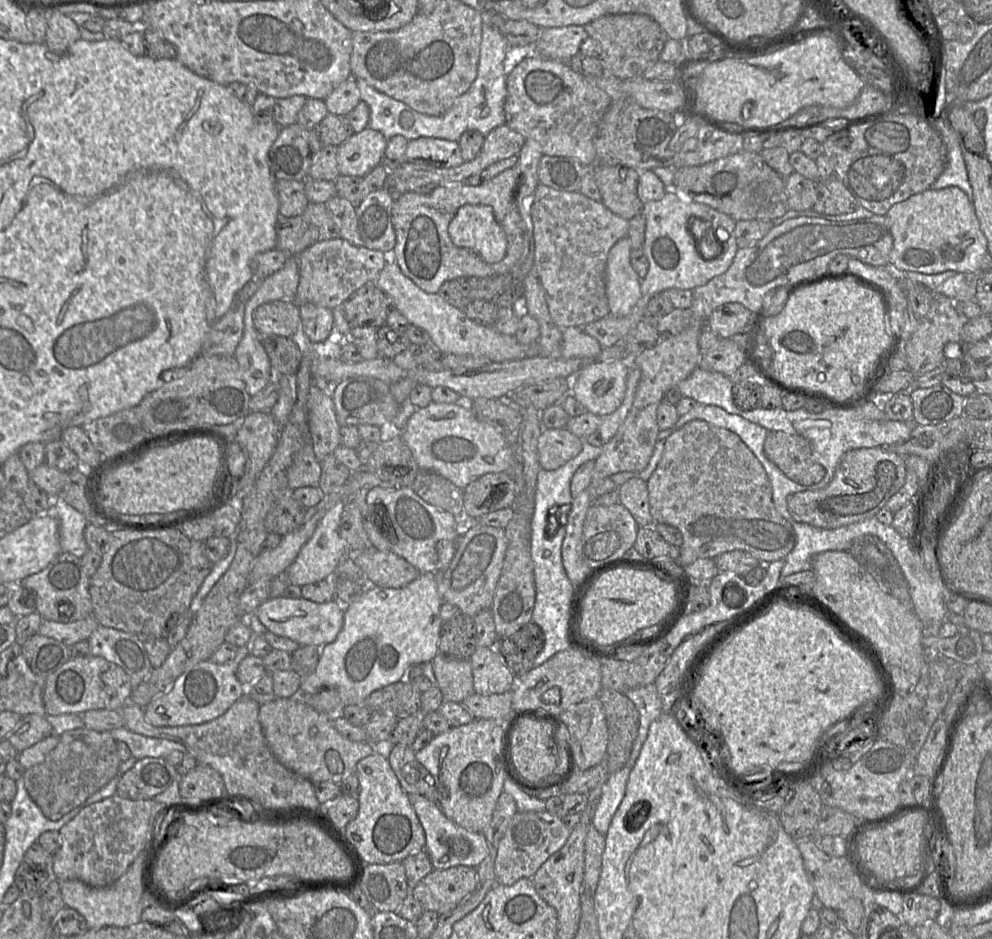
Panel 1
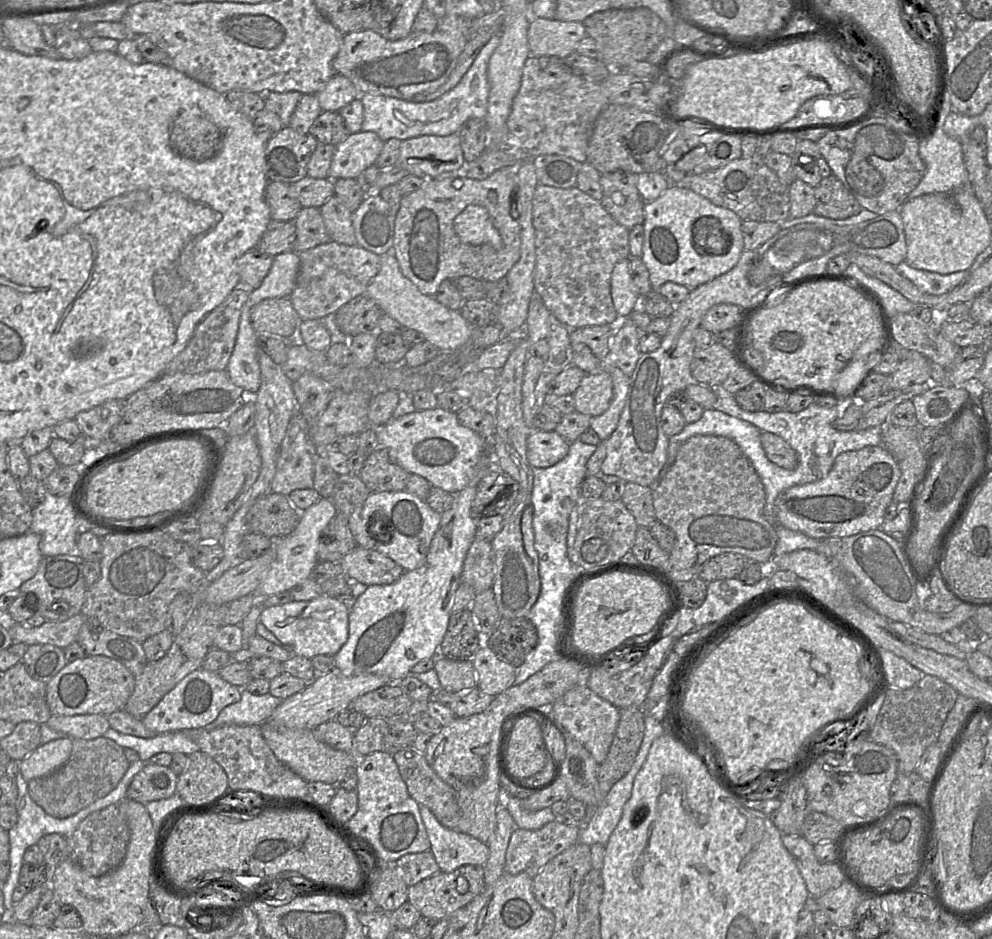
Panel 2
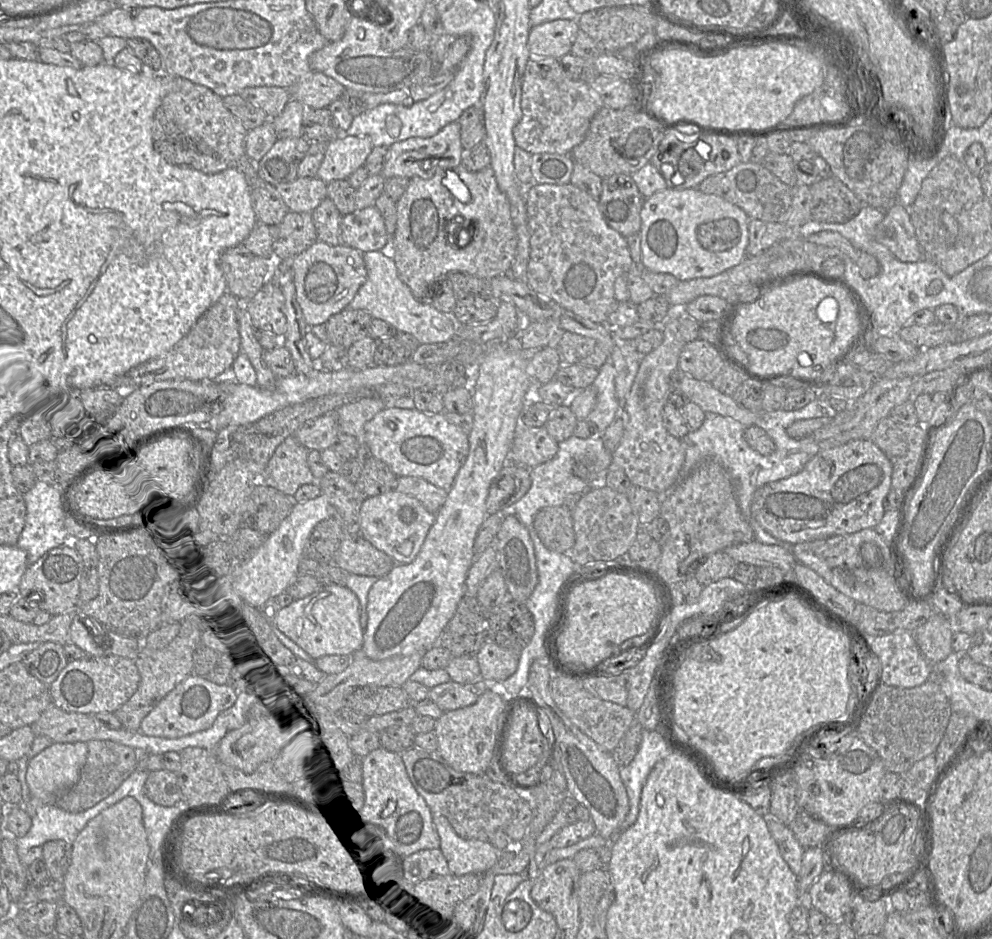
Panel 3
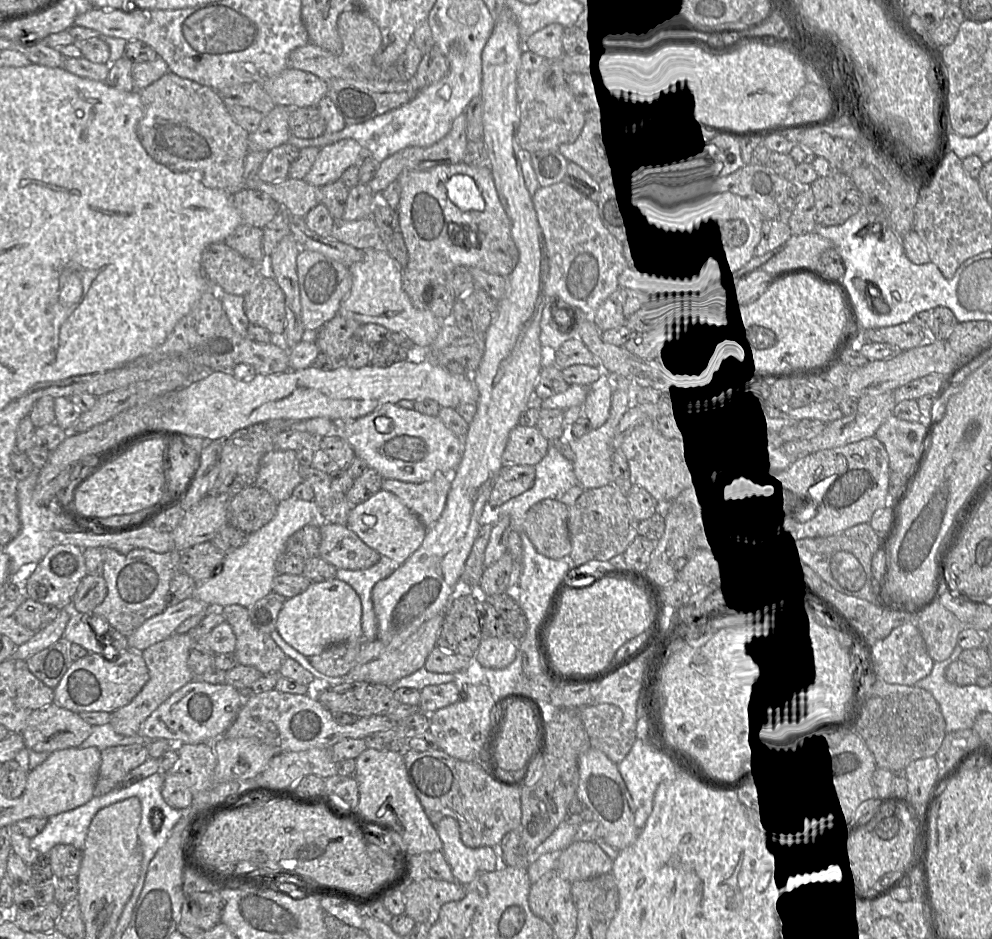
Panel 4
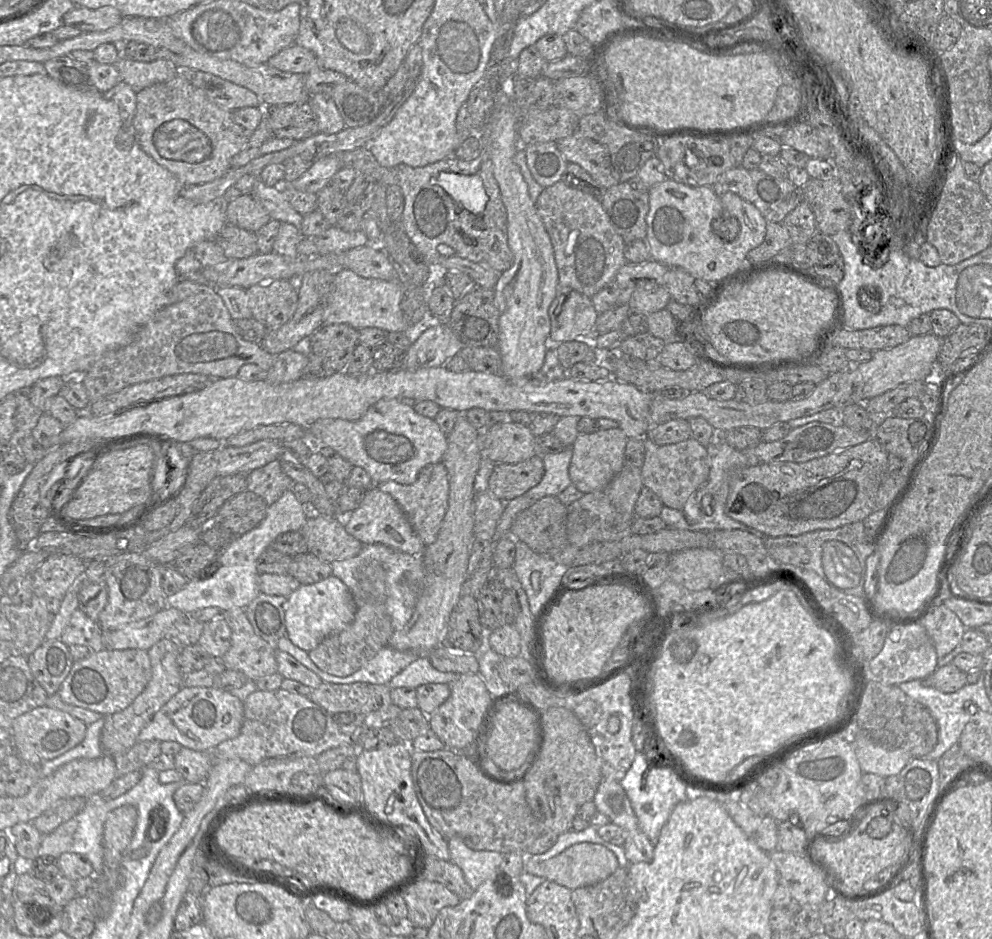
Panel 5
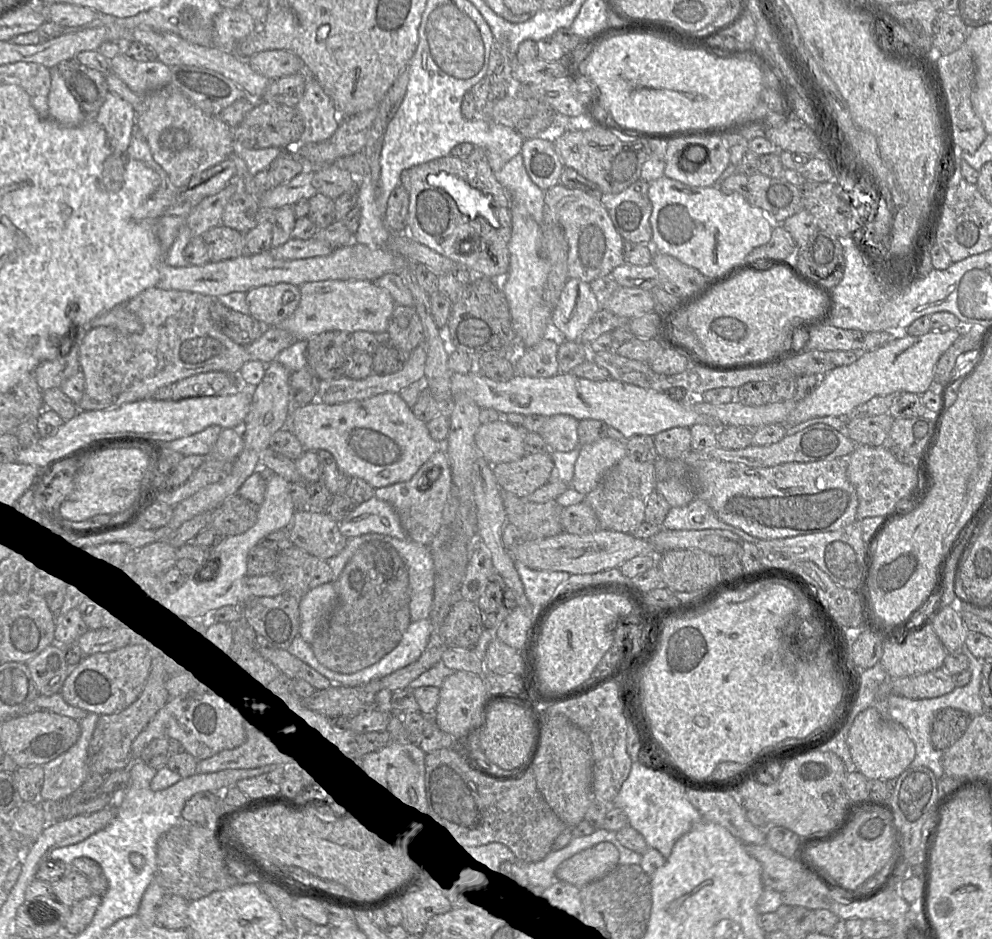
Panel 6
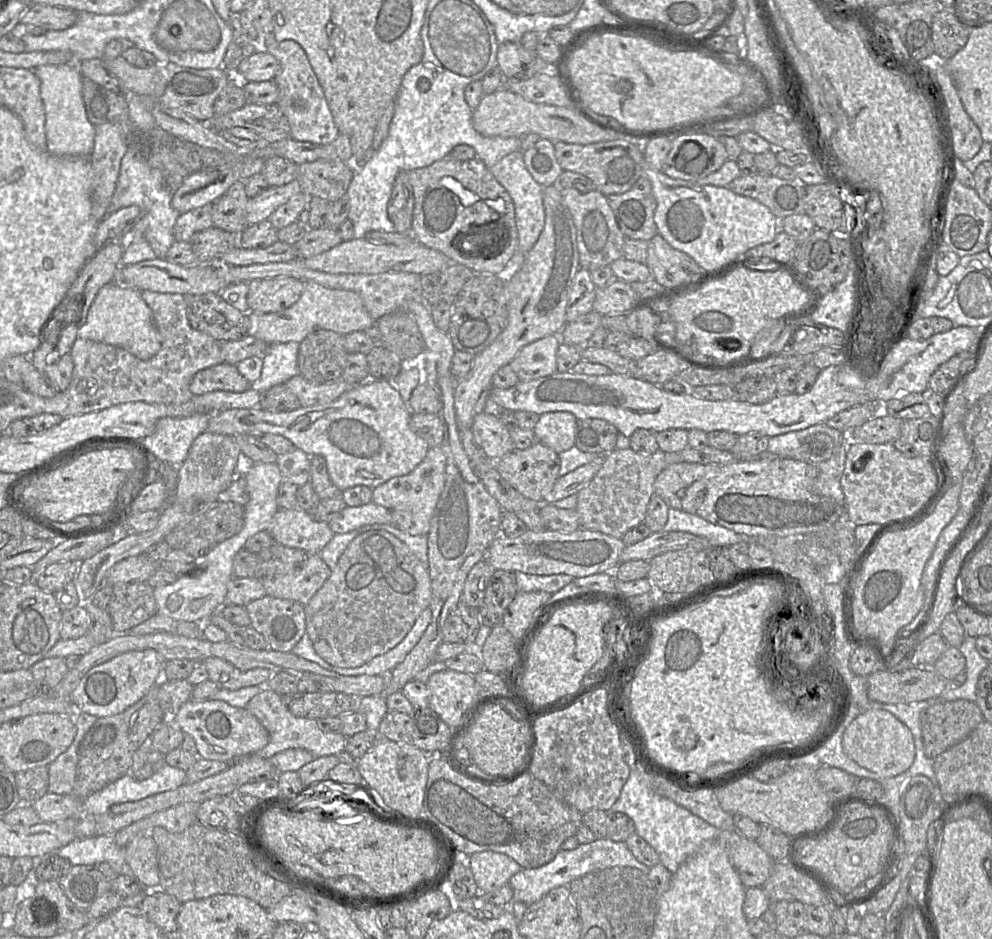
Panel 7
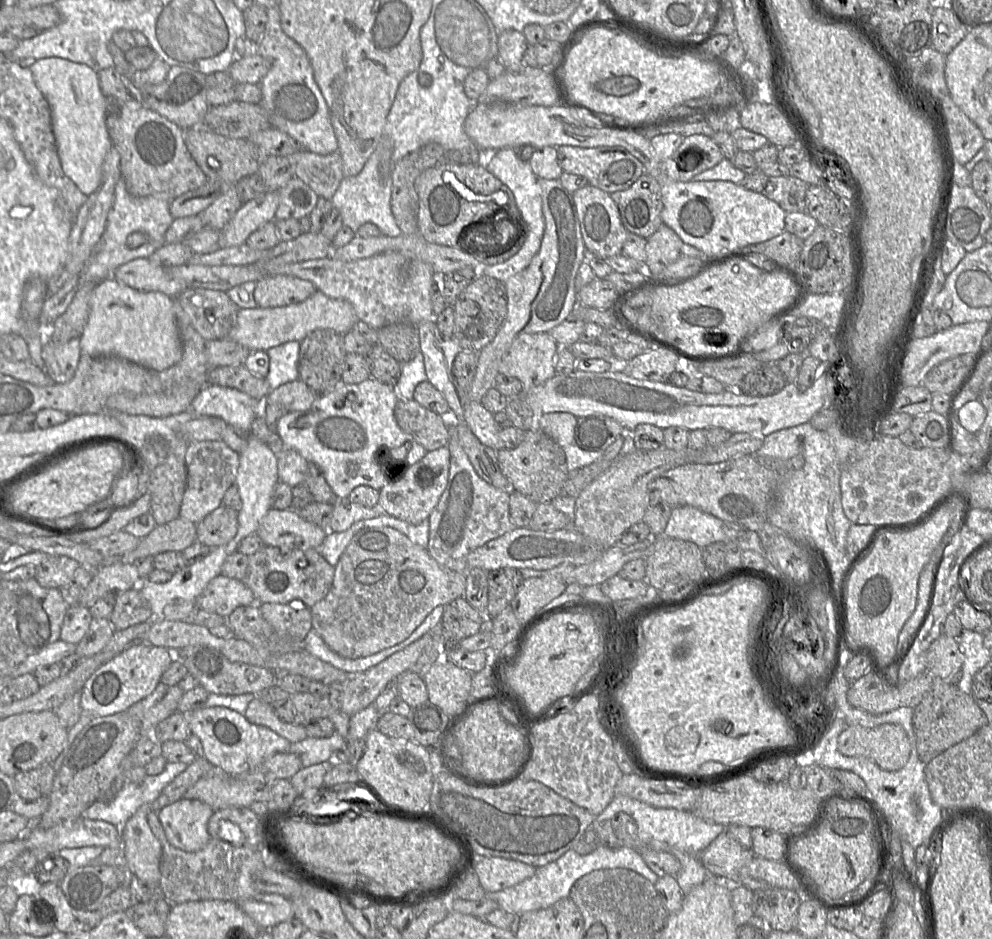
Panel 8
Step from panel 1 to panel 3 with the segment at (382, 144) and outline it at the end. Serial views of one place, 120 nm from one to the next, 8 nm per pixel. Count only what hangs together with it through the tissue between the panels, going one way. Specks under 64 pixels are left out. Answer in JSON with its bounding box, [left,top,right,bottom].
[316,134,373,184]

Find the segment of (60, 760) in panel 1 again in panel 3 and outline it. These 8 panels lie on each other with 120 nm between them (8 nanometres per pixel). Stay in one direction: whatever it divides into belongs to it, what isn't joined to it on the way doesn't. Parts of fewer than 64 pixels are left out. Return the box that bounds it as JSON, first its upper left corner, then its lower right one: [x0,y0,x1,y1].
[55,740,138,813]

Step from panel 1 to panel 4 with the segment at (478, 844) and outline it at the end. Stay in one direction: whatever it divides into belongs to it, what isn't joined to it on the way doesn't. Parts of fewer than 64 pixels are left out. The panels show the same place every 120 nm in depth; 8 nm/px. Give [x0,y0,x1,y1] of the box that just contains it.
[435,817,498,886]

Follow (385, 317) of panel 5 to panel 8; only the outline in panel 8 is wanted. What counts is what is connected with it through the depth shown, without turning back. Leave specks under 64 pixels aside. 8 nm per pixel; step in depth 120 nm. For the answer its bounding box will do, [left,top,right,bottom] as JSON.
[228,291,359,351]

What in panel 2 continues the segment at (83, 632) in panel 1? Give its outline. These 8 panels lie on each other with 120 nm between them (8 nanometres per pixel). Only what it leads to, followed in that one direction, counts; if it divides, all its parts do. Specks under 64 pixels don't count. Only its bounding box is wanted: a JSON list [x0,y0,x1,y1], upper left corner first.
[10,614,87,649]

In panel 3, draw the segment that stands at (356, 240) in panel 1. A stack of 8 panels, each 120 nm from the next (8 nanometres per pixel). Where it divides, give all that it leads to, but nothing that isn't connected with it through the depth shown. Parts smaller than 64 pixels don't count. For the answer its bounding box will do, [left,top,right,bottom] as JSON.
[312,197,346,246]

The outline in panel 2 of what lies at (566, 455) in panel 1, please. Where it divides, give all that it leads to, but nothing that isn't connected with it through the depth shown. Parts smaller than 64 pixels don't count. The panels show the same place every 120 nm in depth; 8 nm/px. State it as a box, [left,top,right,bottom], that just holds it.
[527,431,569,468]

